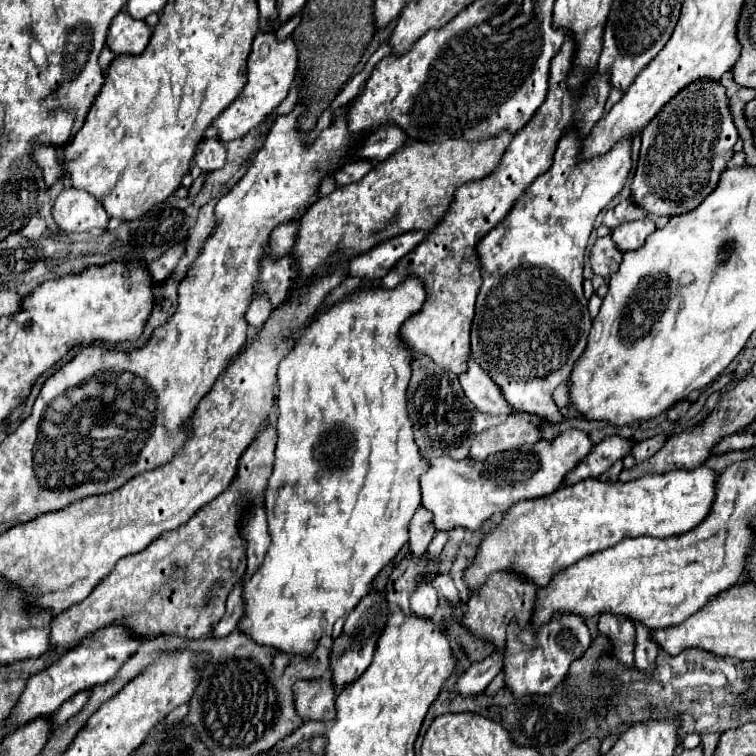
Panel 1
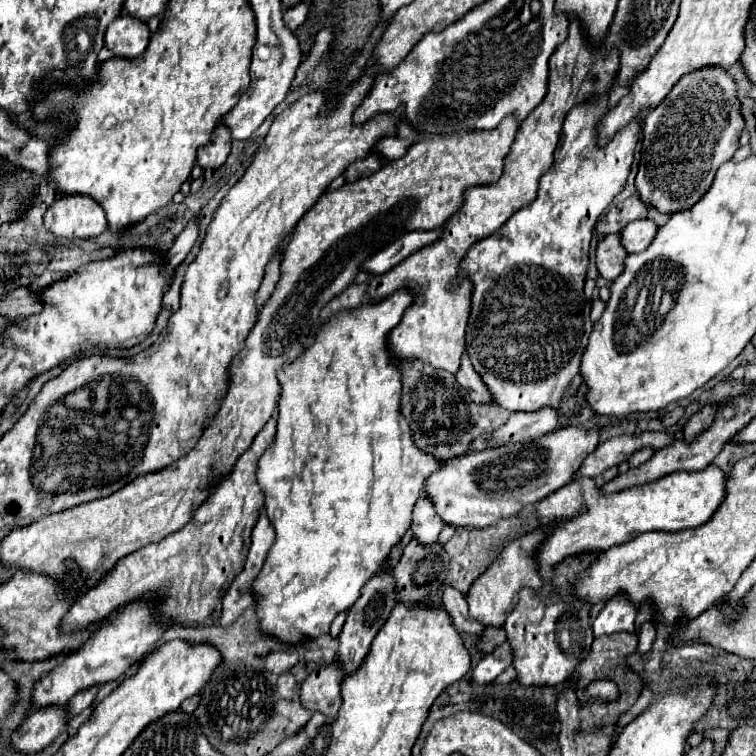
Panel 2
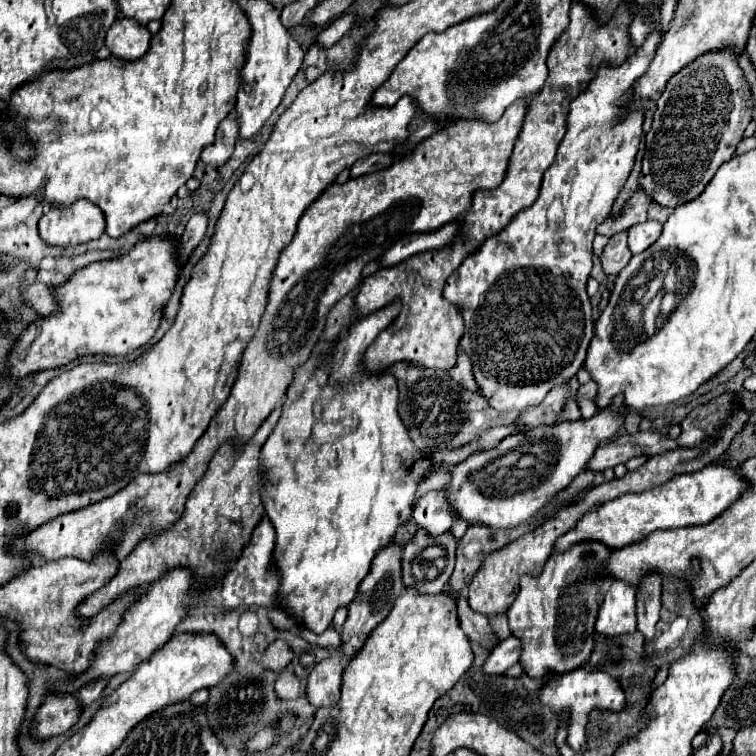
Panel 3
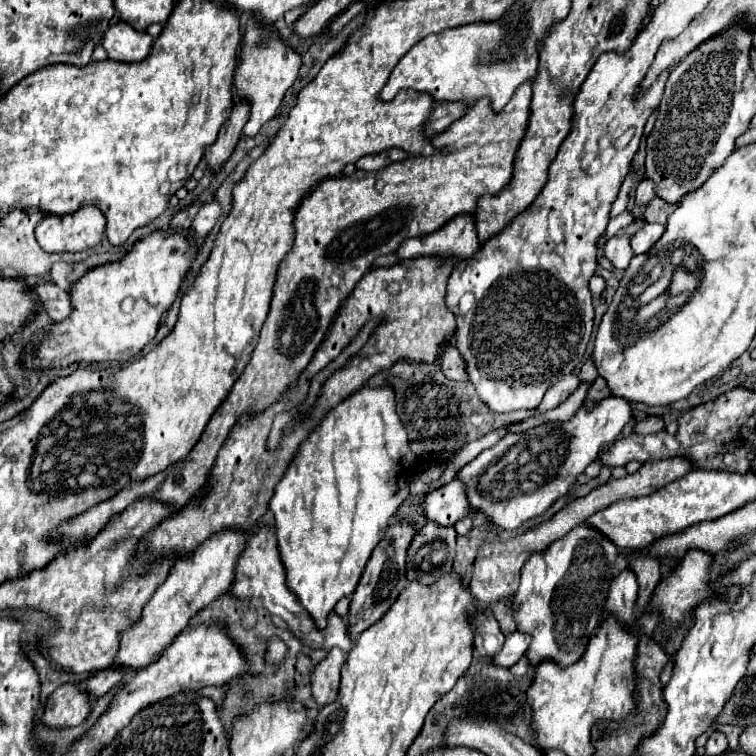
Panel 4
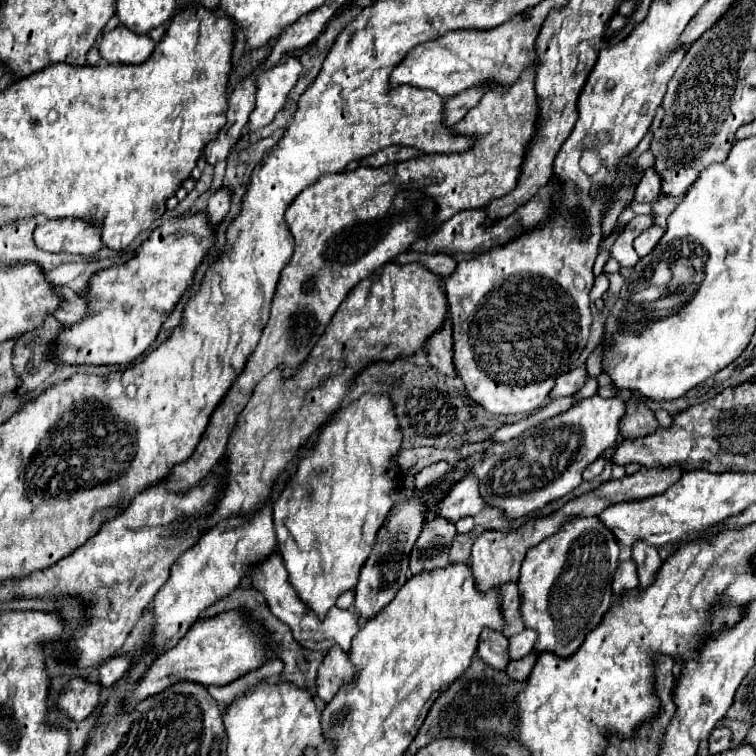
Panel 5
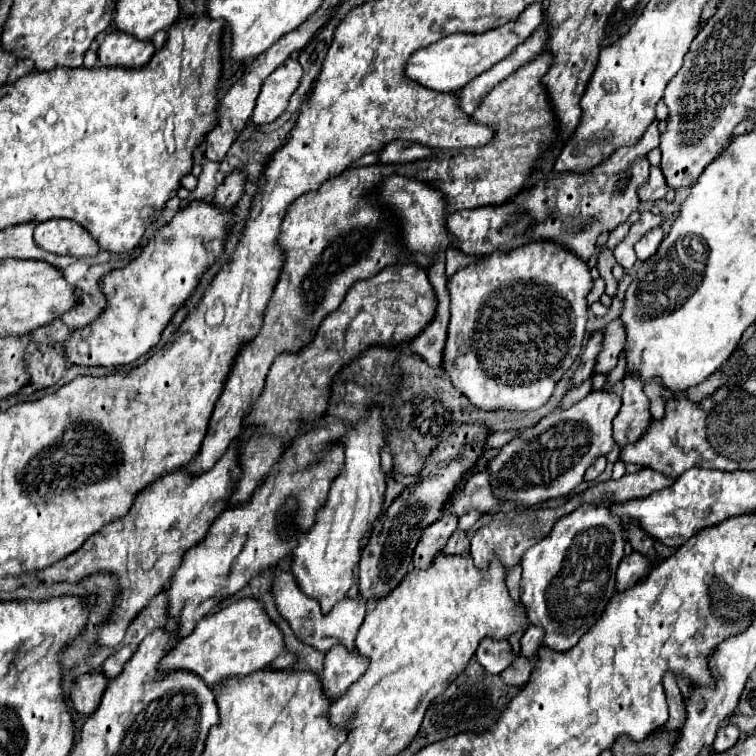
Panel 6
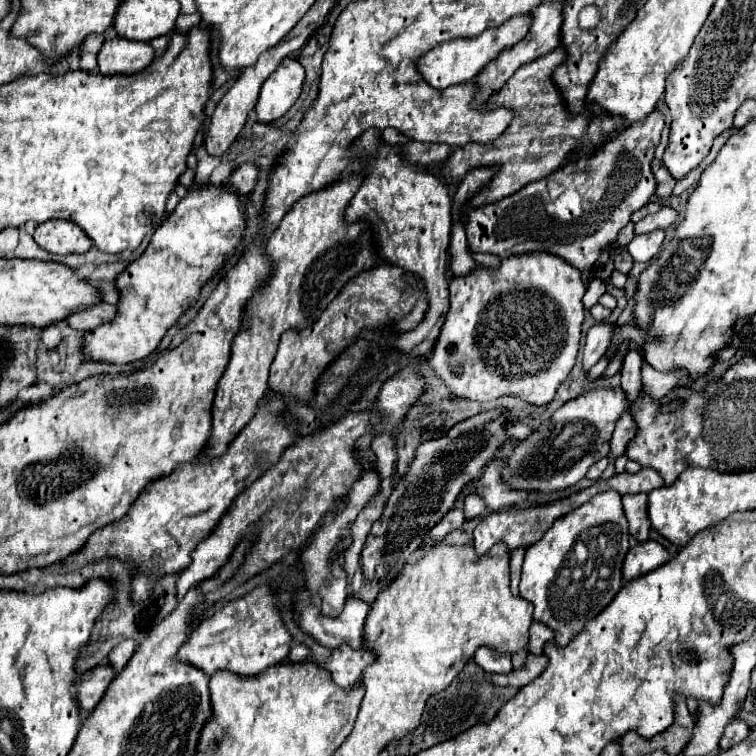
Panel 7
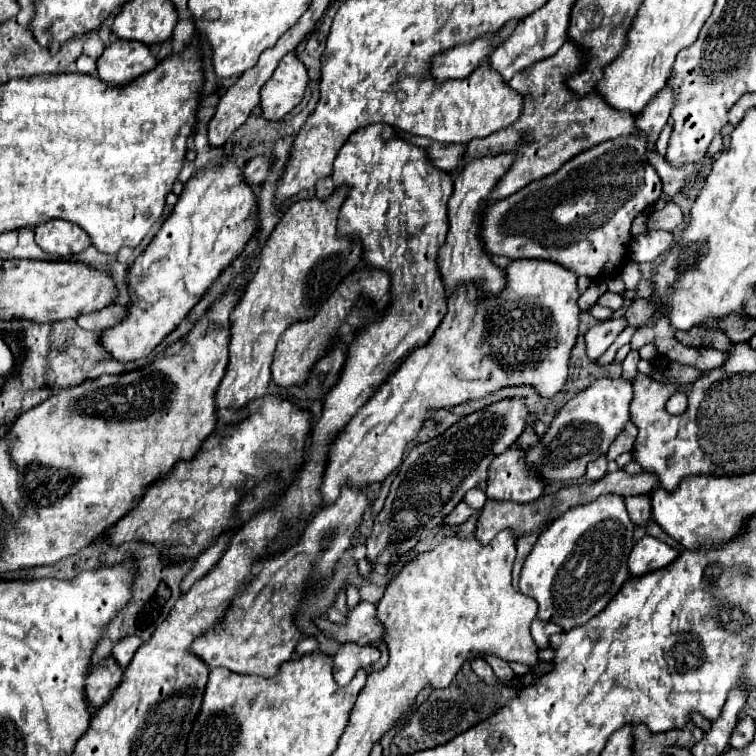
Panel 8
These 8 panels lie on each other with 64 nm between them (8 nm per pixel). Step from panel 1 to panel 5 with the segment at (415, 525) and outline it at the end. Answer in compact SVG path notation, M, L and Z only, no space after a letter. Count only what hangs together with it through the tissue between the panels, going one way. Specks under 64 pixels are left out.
M466 476L452 486L452 490L440 500L438 514L450 522L458 522L462 516L476 516L486 508L480 494L480 480L476 476Z

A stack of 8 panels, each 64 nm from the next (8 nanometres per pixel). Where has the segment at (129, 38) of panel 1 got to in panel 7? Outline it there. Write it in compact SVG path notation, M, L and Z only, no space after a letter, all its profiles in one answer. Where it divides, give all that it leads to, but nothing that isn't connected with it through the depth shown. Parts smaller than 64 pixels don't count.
M114 36L104 42L98 52L98 72L102 76L136 74L148 68L154 60L154 50L148 42L134 42L128 38Z

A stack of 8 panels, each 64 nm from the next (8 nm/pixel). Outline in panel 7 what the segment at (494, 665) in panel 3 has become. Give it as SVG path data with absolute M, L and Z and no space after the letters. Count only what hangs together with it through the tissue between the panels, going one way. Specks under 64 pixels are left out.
M534 622L530 626L530 652L532 654L542 654L544 650L544 644L554 638L554 630L548 628L546 624L540 624L540 622Z

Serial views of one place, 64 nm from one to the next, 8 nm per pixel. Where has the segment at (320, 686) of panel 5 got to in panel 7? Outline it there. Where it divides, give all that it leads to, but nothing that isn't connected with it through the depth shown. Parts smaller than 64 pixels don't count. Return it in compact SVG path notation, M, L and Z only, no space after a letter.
M340 644L338 648L332 650L330 656L330 664L326 666L332 674L332 680L342 686L342 688L350 688L364 672L366 666L370 666L376 660L376 654L368 648L360 648L360 650L352 650L348 648L348 644Z

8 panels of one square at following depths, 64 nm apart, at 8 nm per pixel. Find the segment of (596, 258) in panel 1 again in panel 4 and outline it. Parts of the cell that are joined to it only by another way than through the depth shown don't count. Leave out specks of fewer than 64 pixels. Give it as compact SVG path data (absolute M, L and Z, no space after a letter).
M636 218L630 226L622 228L612 240L606 242L606 258L618 268L618 270L626 270L630 260L634 258L634 252L630 248L630 238L636 234L638 228L642 228L646 224L644 218Z

